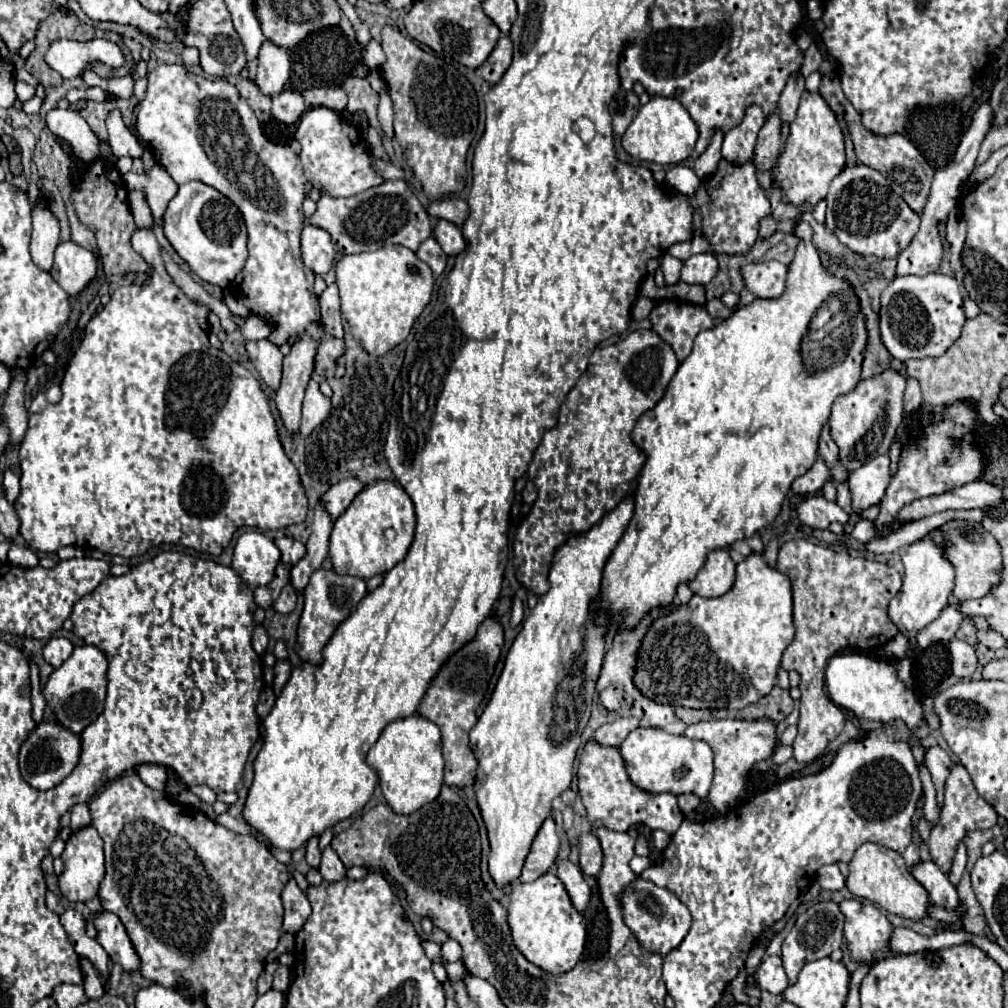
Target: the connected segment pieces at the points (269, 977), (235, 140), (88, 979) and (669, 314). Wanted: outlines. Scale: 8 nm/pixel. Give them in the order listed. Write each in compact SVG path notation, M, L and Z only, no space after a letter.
M276 959L273 962L266 963L264 970L260 974L257 980L256 989L260 995L266 993L272 988L273 975L279 966L279 960Z
M160 65L148 73L148 93L140 101L136 131L176 183L202 181L218 189L240 209L248 229L250 255L240 273L242 281L238 289L242 303L272 325L268 340L280 347L290 337L298 337L312 321L320 319L320 307L314 295L314 273L300 259L300 231L304 229L302 201L308 197L312 185L304 175L300 157L288 145L276 145L264 137L258 117L246 99L238 95L238 89L226 79L194 75L184 65Z
M82 957L80 965L82 965L82 971L84 971L84 991L86 991L86 997L88 999L100 999L104 995L104 985L98 979L98 973L96 973L92 961Z
M660 301L648 319L656 335L674 349L678 361L690 355L700 331L714 327L714 317L704 307L686 301Z

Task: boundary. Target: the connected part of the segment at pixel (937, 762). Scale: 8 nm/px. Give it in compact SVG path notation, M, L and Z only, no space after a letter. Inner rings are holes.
M940 747L928 749L924 763L926 763L926 767L928 767L930 775L932 775L932 781L934 781L936 790L937 804L941 809L944 802L946 779L948 779L948 775L950 775L950 769L952 769L954 763L952 763L950 755L948 755L944 749L940 749Z

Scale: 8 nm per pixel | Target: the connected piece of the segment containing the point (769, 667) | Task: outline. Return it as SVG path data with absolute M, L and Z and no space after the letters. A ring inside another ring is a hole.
M750 553L742 563L736 565L736 583L726 595L716 599L694 595L688 605L680 605L676 611L658 619L650 627L638 651L634 683L646 697L674 707L744 709L772 691L778 679L782 653L792 643L792 639L794 625L790 577L770 567L762 553Z

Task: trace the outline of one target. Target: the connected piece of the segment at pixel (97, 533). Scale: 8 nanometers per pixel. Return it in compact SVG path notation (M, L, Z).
M150 271L146 283L132 283L128 287L118 287L112 293L110 303L104 305L104 309L88 321L85 337L80 347L76 349L76 353L72 355L60 383L62 401L56 405L48 405L46 411L42 413L30 415L28 431L20 445L22 477L20 477L20 495L14 501L14 509L20 519L20 535L34 551L56 553L60 547L78 545L78 547L92 547L108 555L120 555L132 559L132 557L146 555L158 545L182 545L186 549L194 549L198 553L208 553L218 557L228 549L236 529L240 527L284 529L288 525L306 521L308 499L304 495L300 475L280 443L276 419L270 411L268 397L264 395L256 377L246 367L232 361L222 349L210 347L208 313L210 309L206 305L196 303L182 293L182 289L172 281L172 277L166 271Z

